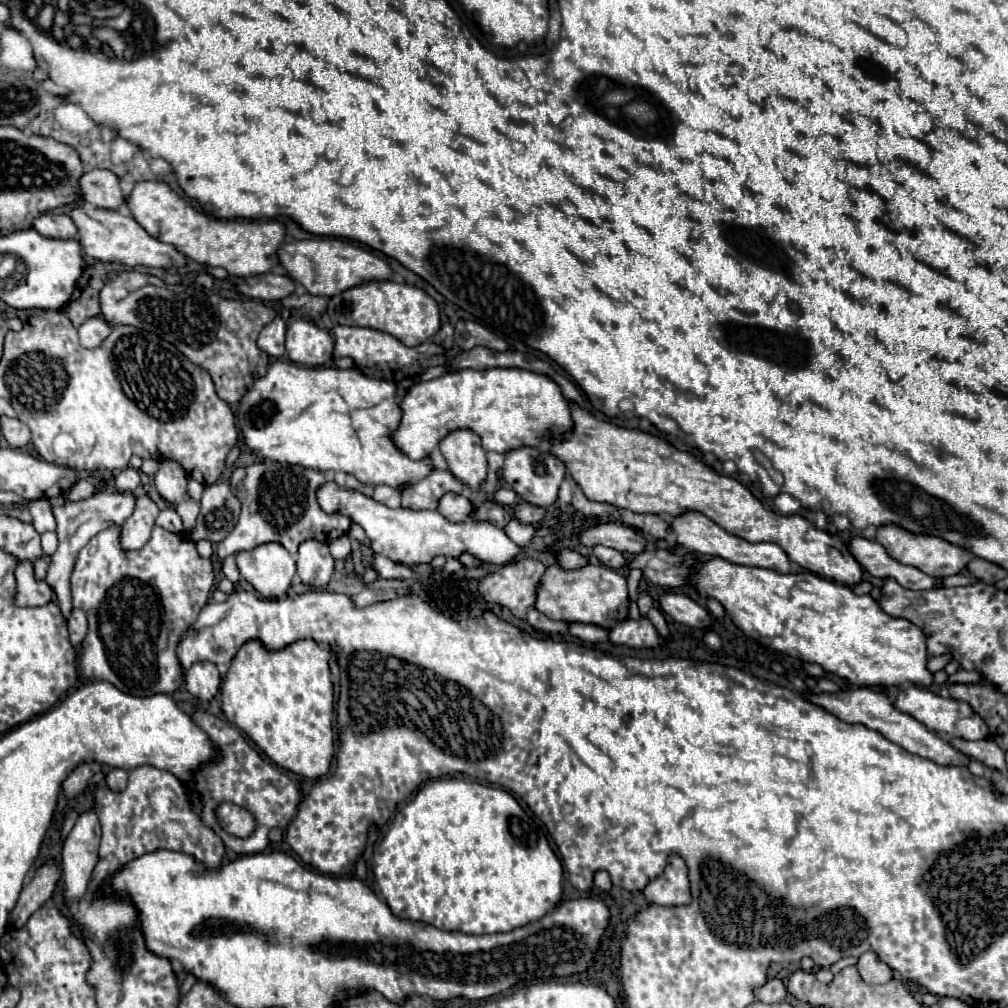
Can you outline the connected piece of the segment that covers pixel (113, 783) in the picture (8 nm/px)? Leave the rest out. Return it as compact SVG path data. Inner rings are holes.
M112 769L108 775L106 775L106 783L112 791L122 791L126 789L128 785L128 773L124 769Z

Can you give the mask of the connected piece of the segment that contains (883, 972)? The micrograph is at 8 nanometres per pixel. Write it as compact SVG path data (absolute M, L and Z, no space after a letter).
M866 951L858 957L858 971L860 971L860 977L866 981L866 983L886 983L892 979L894 971L890 967L886 967L880 957L874 953L874 951Z

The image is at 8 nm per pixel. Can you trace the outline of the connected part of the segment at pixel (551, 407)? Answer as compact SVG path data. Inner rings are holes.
M460 369L432 381L414 383L412 387L408 387L406 395L400 399L398 405L400 405L402 417L400 417L398 429L392 433L392 441L406 457L414 461L426 459L438 447L438 443L450 431L456 431L456 429L474 431L482 439L484 451L506 453L522 445L526 447L536 445L538 441L546 439L548 433L564 433L564 431L570 431L572 427L570 407L568 407L568 401L562 397L560 387L546 375L538 375L524 369L484 369L484 371Z

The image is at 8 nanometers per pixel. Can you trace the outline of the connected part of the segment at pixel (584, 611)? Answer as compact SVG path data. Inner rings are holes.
M550 565L538 583L534 607L554 621L592 623L610 631L618 621L628 617L628 603L626 579L610 567L588 565L578 571L564 571L558 565Z

